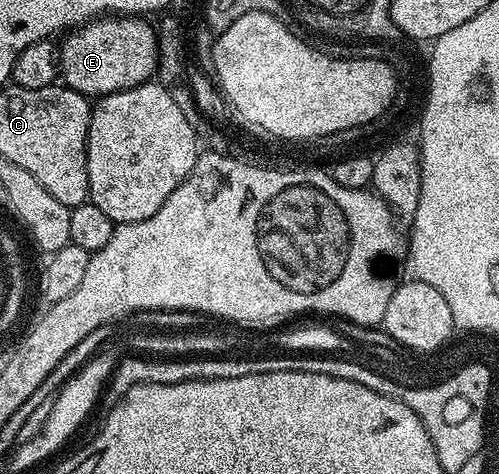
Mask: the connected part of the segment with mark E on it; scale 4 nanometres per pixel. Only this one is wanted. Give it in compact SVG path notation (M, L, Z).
M101 16L63 35L64 43L58 46L58 74L63 85L85 96L103 96L129 90L149 81L157 73L157 27L144 16Z

